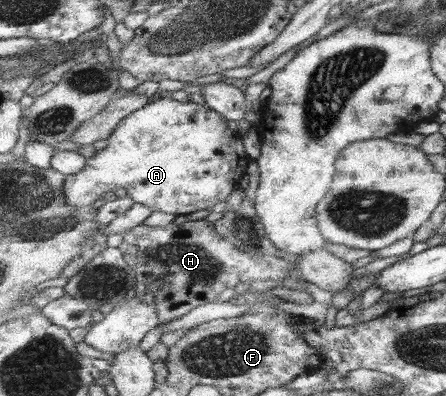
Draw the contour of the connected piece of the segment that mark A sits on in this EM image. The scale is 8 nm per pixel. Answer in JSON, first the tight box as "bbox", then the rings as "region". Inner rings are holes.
{"bbox":[64,94,251,215],"region":[[[159,94],[149,106],[123,120],[107,142],[104,149],[88,158],[87,166],[81,172],[66,178],[64,193],[70,205],[90,206],[97,198],[105,196],[105,192],[124,188],[136,203],[145,203],[154,211],[173,215],[193,214],[227,200],[227,196],[240,188],[239,182],[251,161],[245,152],[242,136],[229,128],[227,120],[219,112],[205,104],[173,100],[169,94]]]}

